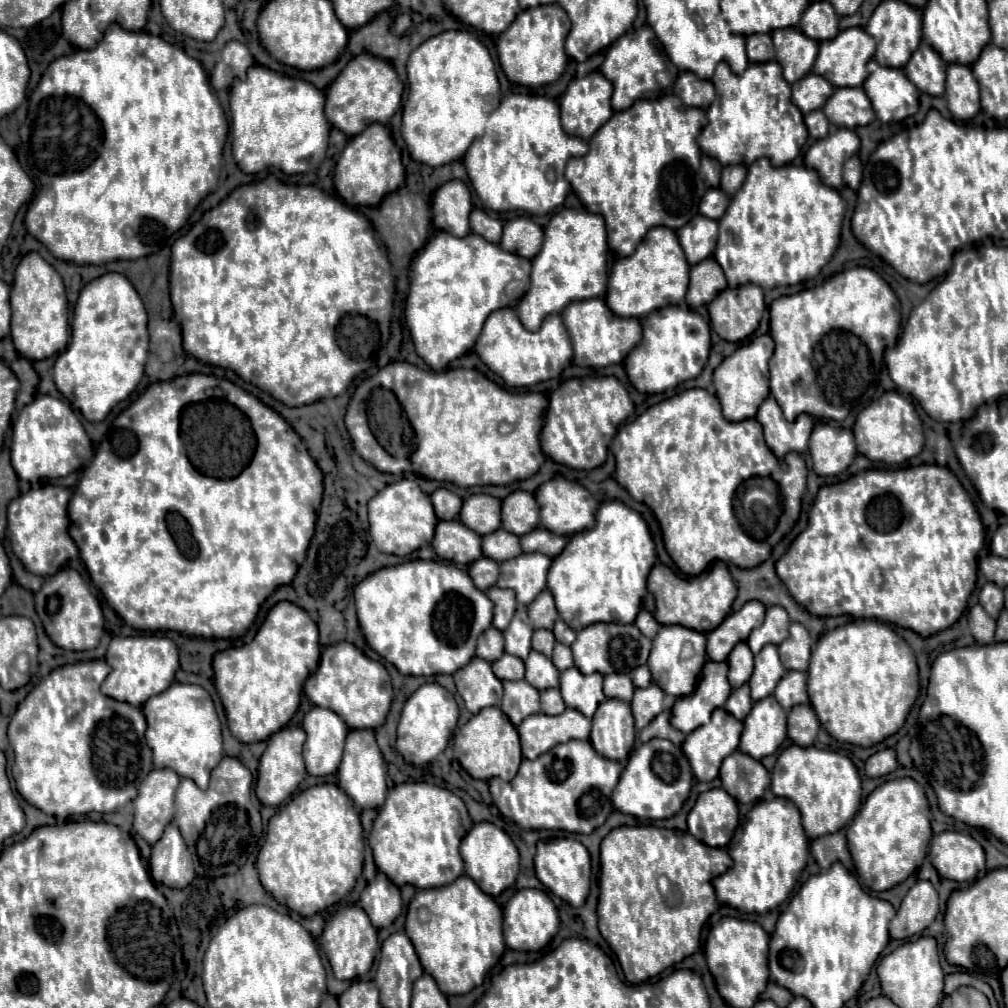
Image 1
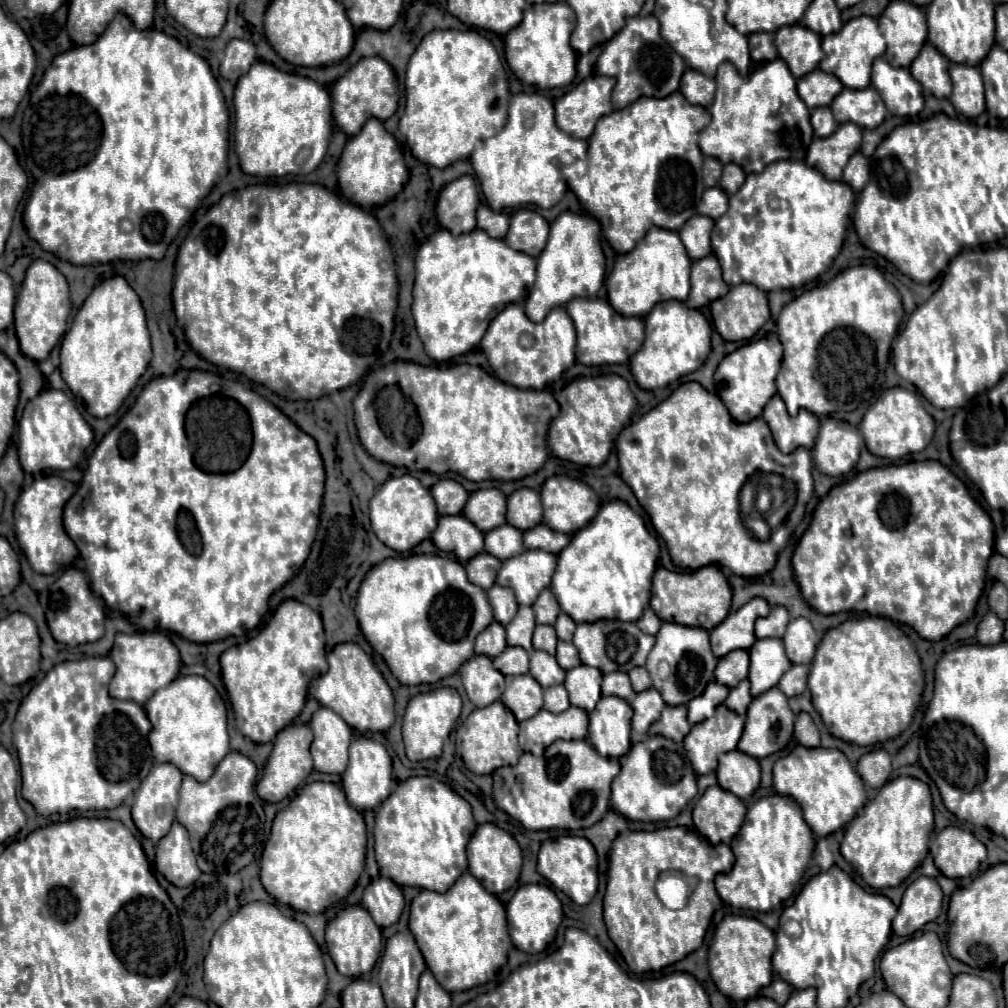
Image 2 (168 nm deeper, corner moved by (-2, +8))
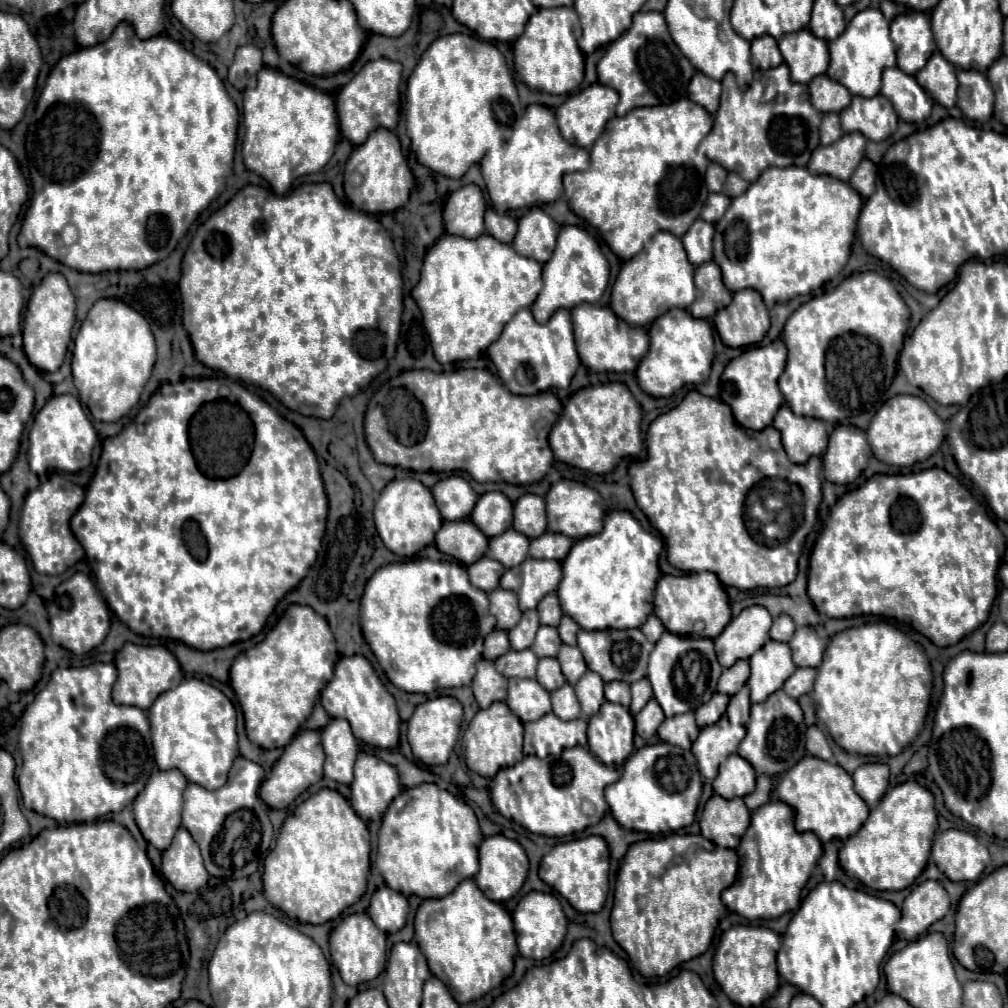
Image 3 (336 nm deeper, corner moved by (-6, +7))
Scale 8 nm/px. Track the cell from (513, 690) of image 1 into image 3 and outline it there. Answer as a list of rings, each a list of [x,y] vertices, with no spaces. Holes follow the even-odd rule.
[[[508,679],[508,707],[520,721],[536,721],[552,711],[550,693],[536,679]]]

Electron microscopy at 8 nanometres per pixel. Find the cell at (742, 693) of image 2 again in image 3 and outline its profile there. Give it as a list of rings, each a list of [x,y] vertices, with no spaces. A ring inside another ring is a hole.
[[[748,687],[740,689],[740,693],[732,695],[730,697],[730,703],[728,703],[728,719],[732,723],[738,723],[738,725],[746,725],[748,723],[748,715],[750,715],[750,691]]]

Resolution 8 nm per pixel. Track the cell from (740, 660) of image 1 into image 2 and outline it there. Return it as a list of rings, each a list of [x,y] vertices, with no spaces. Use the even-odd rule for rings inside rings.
[[[732,650],[728,656],[720,658],[716,666],[716,680],[720,684],[726,684],[728,688],[734,688],[740,680],[748,676],[748,668],[750,668],[748,650]]]

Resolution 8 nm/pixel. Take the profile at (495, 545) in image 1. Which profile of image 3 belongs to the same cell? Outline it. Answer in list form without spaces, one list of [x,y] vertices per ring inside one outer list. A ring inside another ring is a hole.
[[[508,529],[500,537],[490,539],[490,549],[486,555],[496,557],[496,561],[500,561],[506,569],[510,569],[520,565],[528,557],[528,545],[530,545],[528,537],[516,533],[514,529]]]

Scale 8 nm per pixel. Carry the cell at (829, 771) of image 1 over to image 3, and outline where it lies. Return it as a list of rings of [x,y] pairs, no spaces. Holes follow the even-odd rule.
[[[806,755],[792,767],[792,771],[786,771],[780,777],[776,785],[776,795],[780,801],[796,809],[796,829],[800,829],[800,833],[816,833],[822,843],[848,839],[868,819],[868,805],[854,791],[852,777],[840,765],[822,761],[812,755]]]

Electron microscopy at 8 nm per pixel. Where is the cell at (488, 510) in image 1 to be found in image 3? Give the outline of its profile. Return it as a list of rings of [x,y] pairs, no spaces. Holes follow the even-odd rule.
[[[500,491],[484,493],[478,499],[470,519],[486,537],[496,537],[504,533],[504,529],[512,527],[512,503]]]

